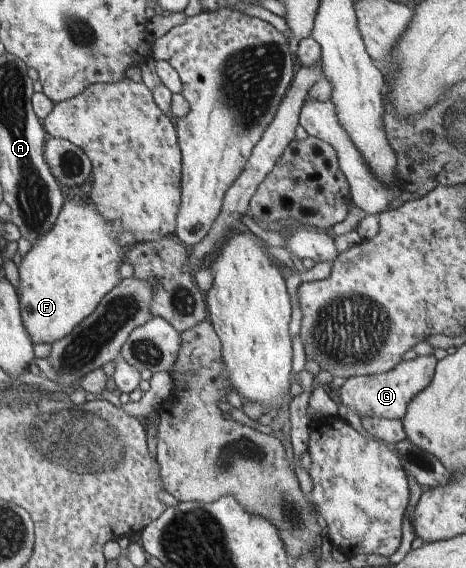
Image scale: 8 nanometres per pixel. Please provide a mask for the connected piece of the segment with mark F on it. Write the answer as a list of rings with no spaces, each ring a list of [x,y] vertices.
[[[71,199],[61,208],[60,217],[48,234],[38,239],[22,258],[19,266],[20,284],[17,295],[21,296],[23,324],[34,344],[48,343],[70,336],[77,324],[94,314],[98,303],[120,283],[118,266],[124,258],[124,250],[117,240],[113,226],[95,208],[94,203],[74,204]]]

